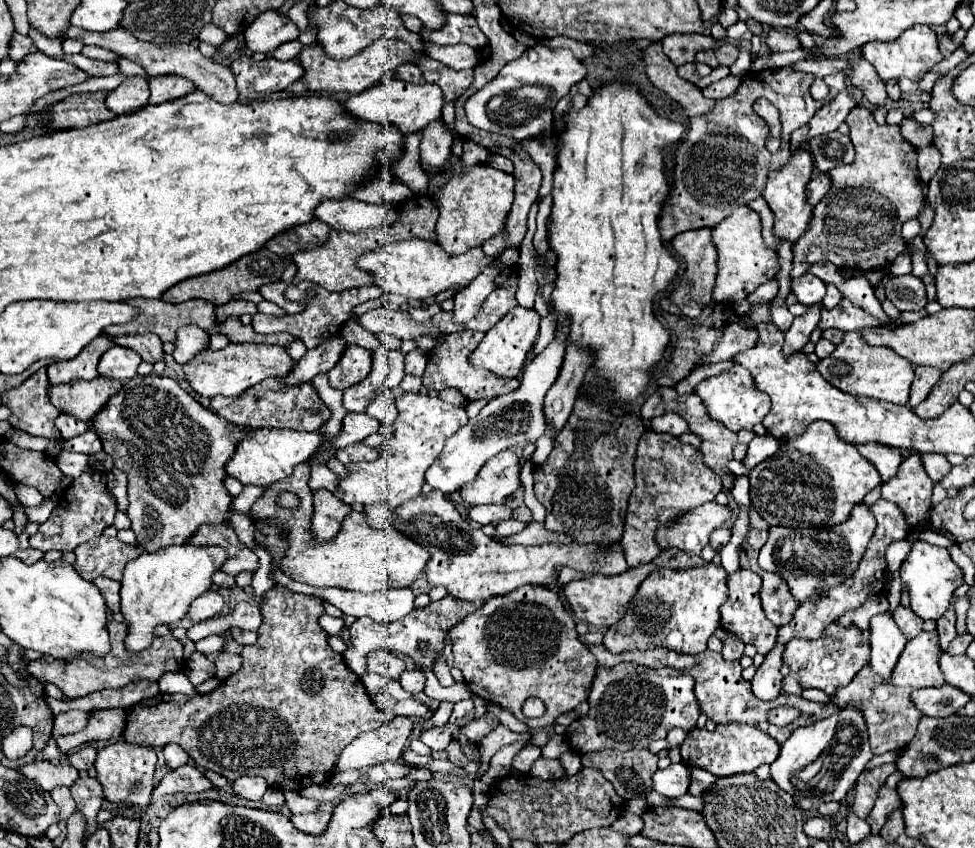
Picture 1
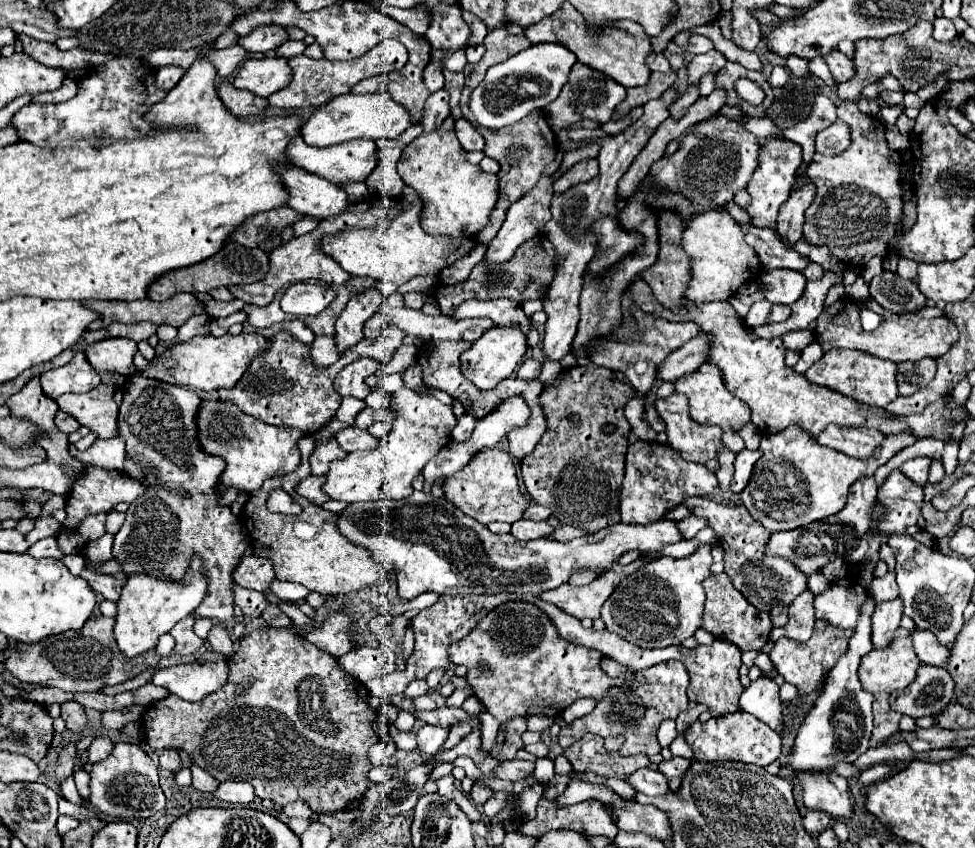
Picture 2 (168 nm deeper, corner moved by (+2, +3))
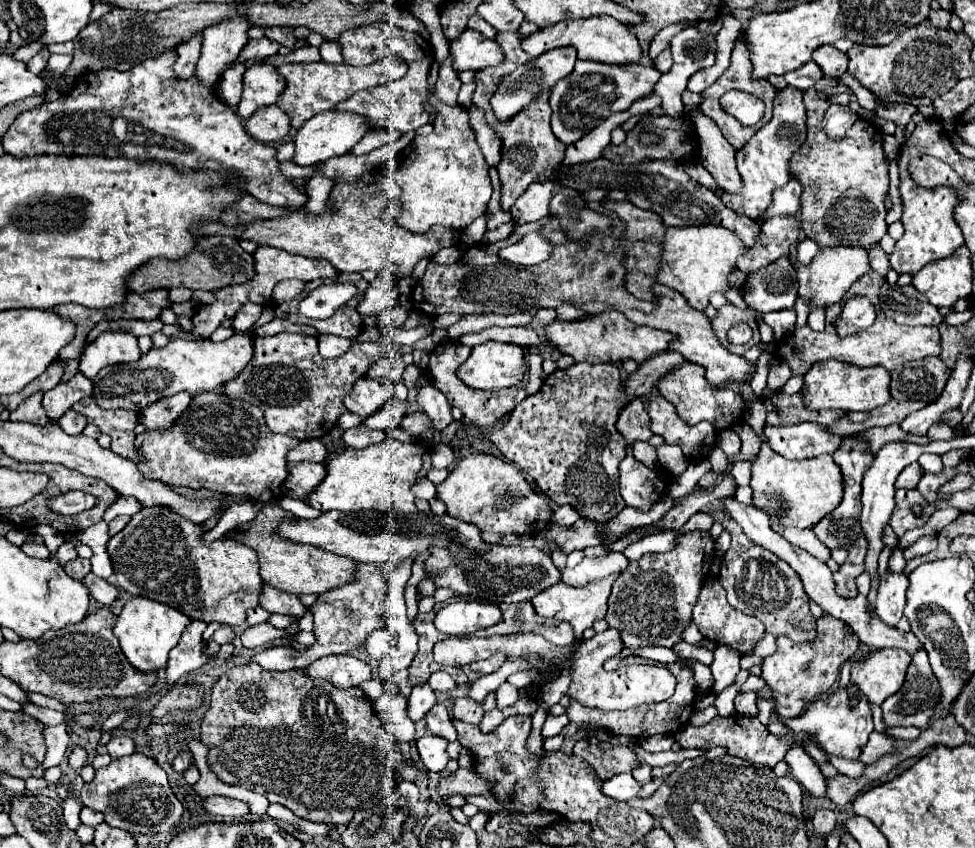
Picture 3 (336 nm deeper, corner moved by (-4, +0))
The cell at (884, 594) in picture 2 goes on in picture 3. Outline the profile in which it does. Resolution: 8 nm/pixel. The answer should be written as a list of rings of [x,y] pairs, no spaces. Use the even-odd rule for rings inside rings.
[[[899,544],[895,548],[891,548],[891,558],[889,558],[889,568],[893,572],[903,572],[905,566],[905,558],[903,558],[903,550],[899,548]]]

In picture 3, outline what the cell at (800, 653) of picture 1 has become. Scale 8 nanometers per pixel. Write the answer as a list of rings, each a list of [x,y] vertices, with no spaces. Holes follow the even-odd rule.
[[[825,614],[823,618],[817,620],[817,638],[813,642],[797,644],[791,638],[779,636],[777,650],[771,656],[763,658],[761,678],[765,680],[765,692],[767,692],[763,694],[763,698],[773,700],[775,710],[783,718],[795,718],[803,714],[809,702],[827,694],[833,688],[833,684],[839,678],[841,664],[849,660],[859,648],[855,634],[845,632],[845,628],[847,626],[843,622],[837,622],[837,618],[829,618],[829,614]],[[805,662],[809,662],[809,670],[801,670]]]

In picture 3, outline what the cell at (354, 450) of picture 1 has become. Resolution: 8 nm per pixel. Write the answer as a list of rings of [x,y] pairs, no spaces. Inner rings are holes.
[[[359,424],[347,432],[343,432],[343,442],[351,448],[365,448],[377,442],[383,442],[387,438],[387,434],[383,430],[371,430],[365,424]]]

